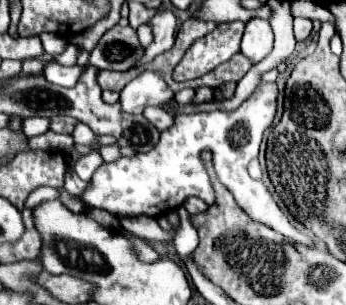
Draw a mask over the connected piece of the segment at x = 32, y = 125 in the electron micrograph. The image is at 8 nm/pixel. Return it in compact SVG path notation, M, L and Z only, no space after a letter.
M33 116L21 122L21 130L27 137L39 136L49 130L50 119L45 117Z

